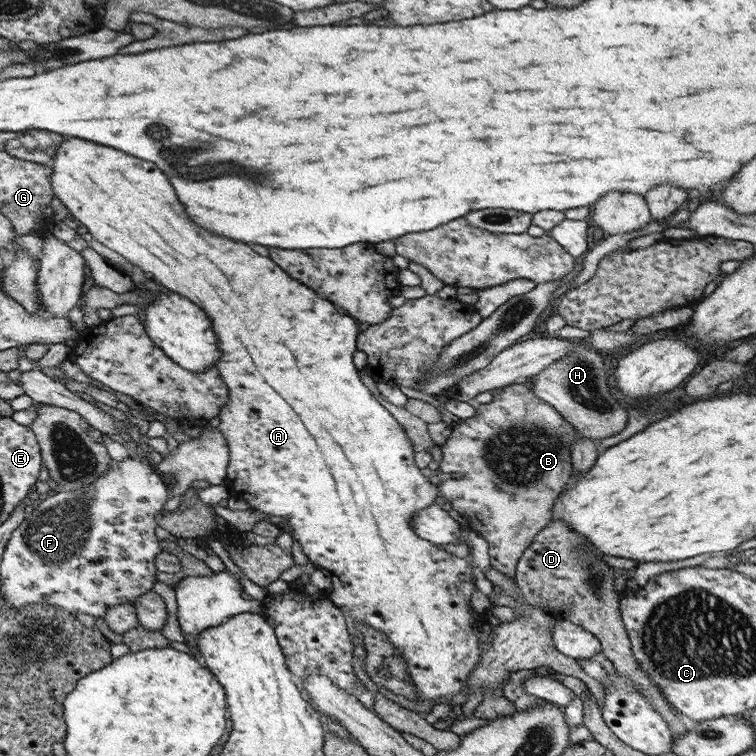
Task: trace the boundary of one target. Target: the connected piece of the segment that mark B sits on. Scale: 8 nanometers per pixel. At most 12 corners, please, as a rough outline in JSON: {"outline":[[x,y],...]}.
{"outline":[[502,388],[441,446],[440,472],[486,478],[491,566],[515,579],[553,520],[581,436],[530,391]]}

